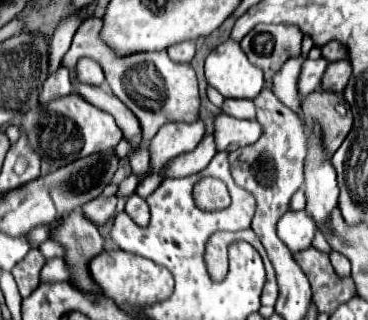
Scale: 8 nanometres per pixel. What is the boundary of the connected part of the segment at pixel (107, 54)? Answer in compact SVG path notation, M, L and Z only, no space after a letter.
M88 17L78 27L72 47L68 49L62 65L74 69L80 57L90 57L98 61L106 73L106 81L110 89L128 105L128 109L140 119L142 123L142 137L150 141L158 129L168 121L194 121L200 115L200 93L194 69L184 63L178 65L168 59L166 51L160 53L136 53L130 57L118 57L108 45L100 39L102 19Z

